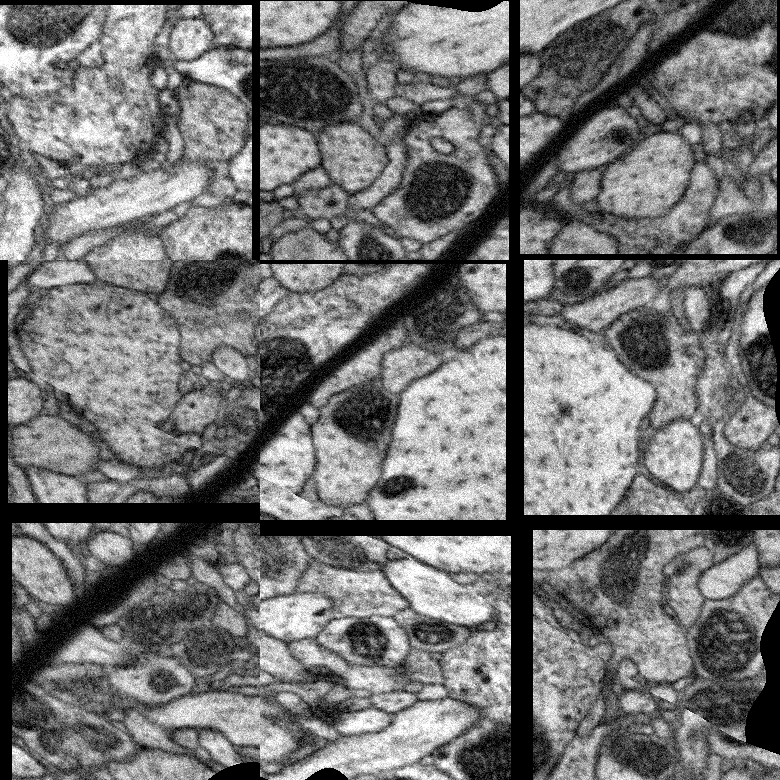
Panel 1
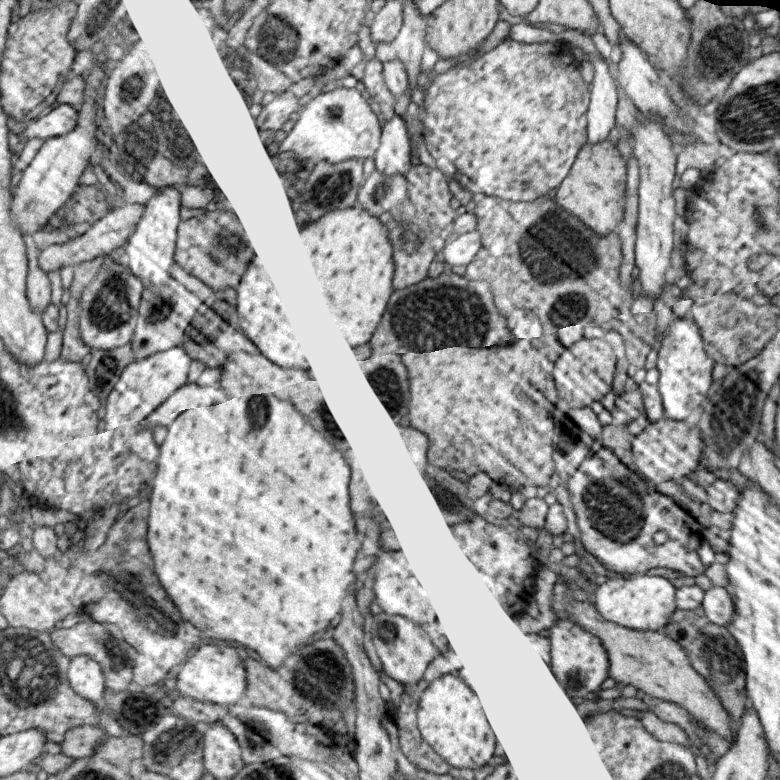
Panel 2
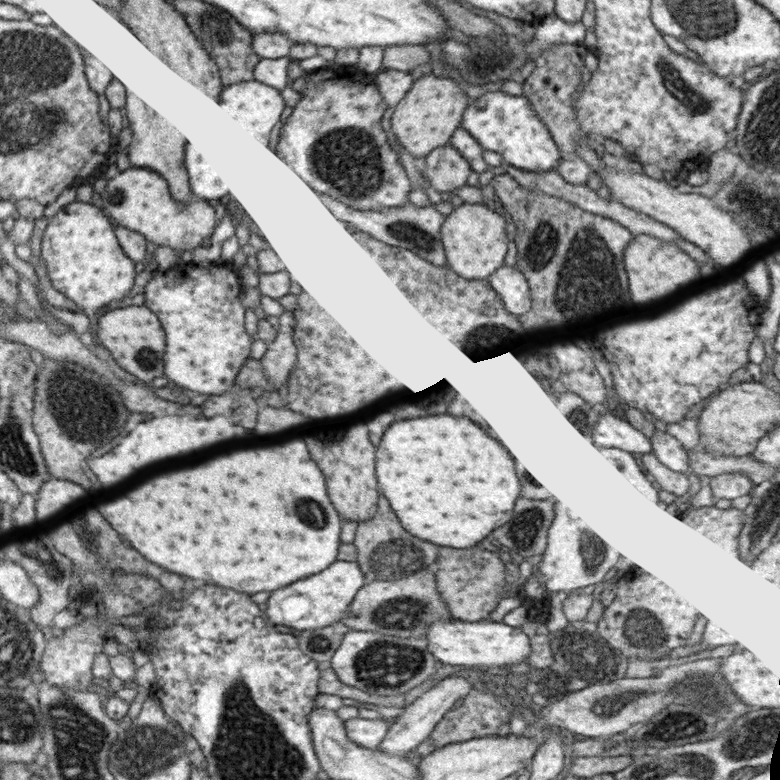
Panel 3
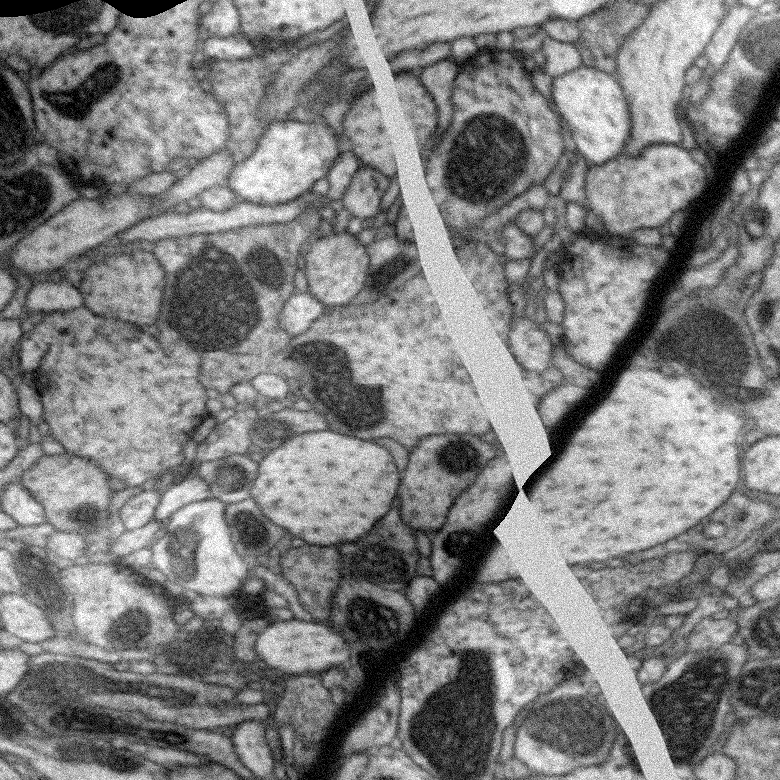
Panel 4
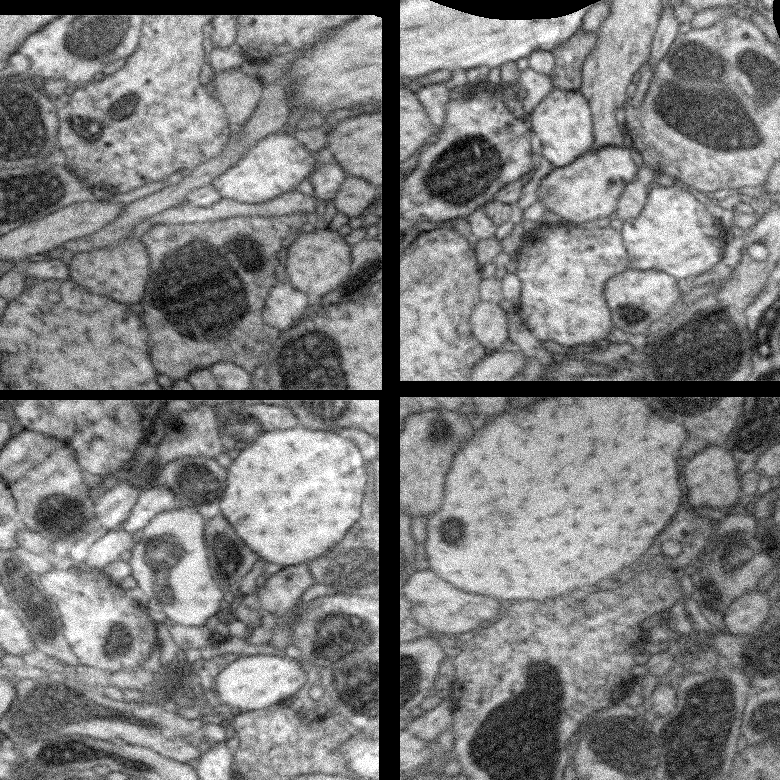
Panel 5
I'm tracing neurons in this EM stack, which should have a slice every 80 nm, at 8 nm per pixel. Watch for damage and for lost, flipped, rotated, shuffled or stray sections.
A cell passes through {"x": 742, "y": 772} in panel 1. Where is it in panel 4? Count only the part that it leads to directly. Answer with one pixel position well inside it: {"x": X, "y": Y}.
{"x": 716, "y": 770}

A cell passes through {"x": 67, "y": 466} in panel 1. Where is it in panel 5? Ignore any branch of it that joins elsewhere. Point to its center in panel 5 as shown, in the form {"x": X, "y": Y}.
{"x": 48, "y": 487}

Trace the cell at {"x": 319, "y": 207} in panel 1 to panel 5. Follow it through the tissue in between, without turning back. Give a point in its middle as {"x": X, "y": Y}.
{"x": 354, "y": 195}

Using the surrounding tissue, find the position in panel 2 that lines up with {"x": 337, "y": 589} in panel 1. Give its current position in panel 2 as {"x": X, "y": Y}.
{"x": 173, "y": 303}

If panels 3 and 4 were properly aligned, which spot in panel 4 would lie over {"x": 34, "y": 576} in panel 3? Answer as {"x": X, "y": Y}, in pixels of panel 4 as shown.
{"x": 765, "y": 567}

